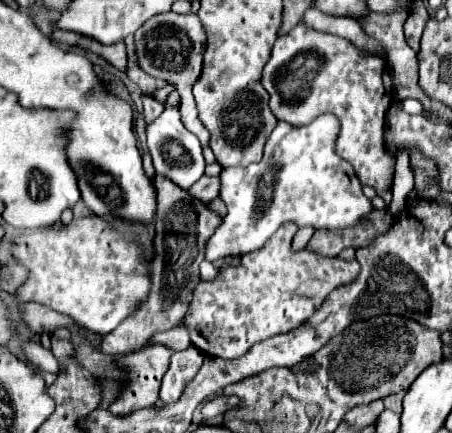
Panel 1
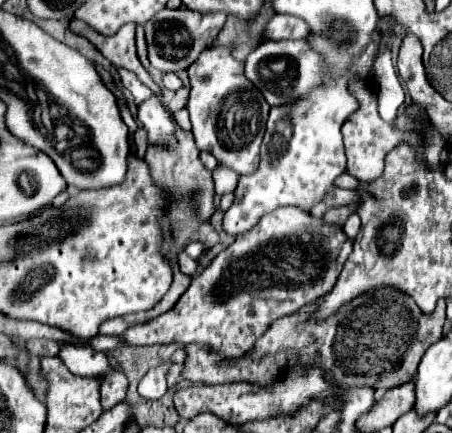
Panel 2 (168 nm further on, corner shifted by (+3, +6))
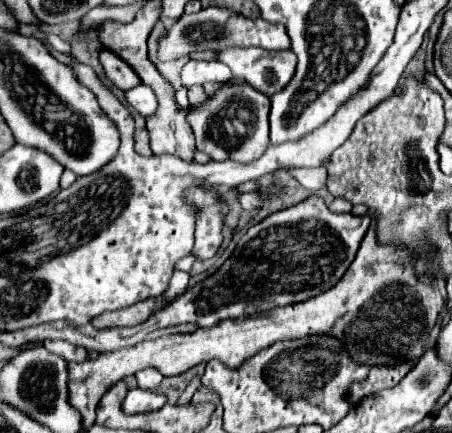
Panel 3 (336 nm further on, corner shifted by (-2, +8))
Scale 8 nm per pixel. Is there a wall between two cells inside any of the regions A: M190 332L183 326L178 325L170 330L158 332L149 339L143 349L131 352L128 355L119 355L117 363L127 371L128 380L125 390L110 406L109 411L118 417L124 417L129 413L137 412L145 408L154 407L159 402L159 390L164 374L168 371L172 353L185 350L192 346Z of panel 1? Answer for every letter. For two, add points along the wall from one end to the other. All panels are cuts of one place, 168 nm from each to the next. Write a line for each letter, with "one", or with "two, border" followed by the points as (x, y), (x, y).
A: two, border (147, 345), (163, 344), (173, 352)

